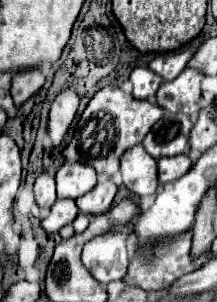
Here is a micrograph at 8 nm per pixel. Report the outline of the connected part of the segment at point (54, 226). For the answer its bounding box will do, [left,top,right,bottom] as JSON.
[42,199,78,233]

